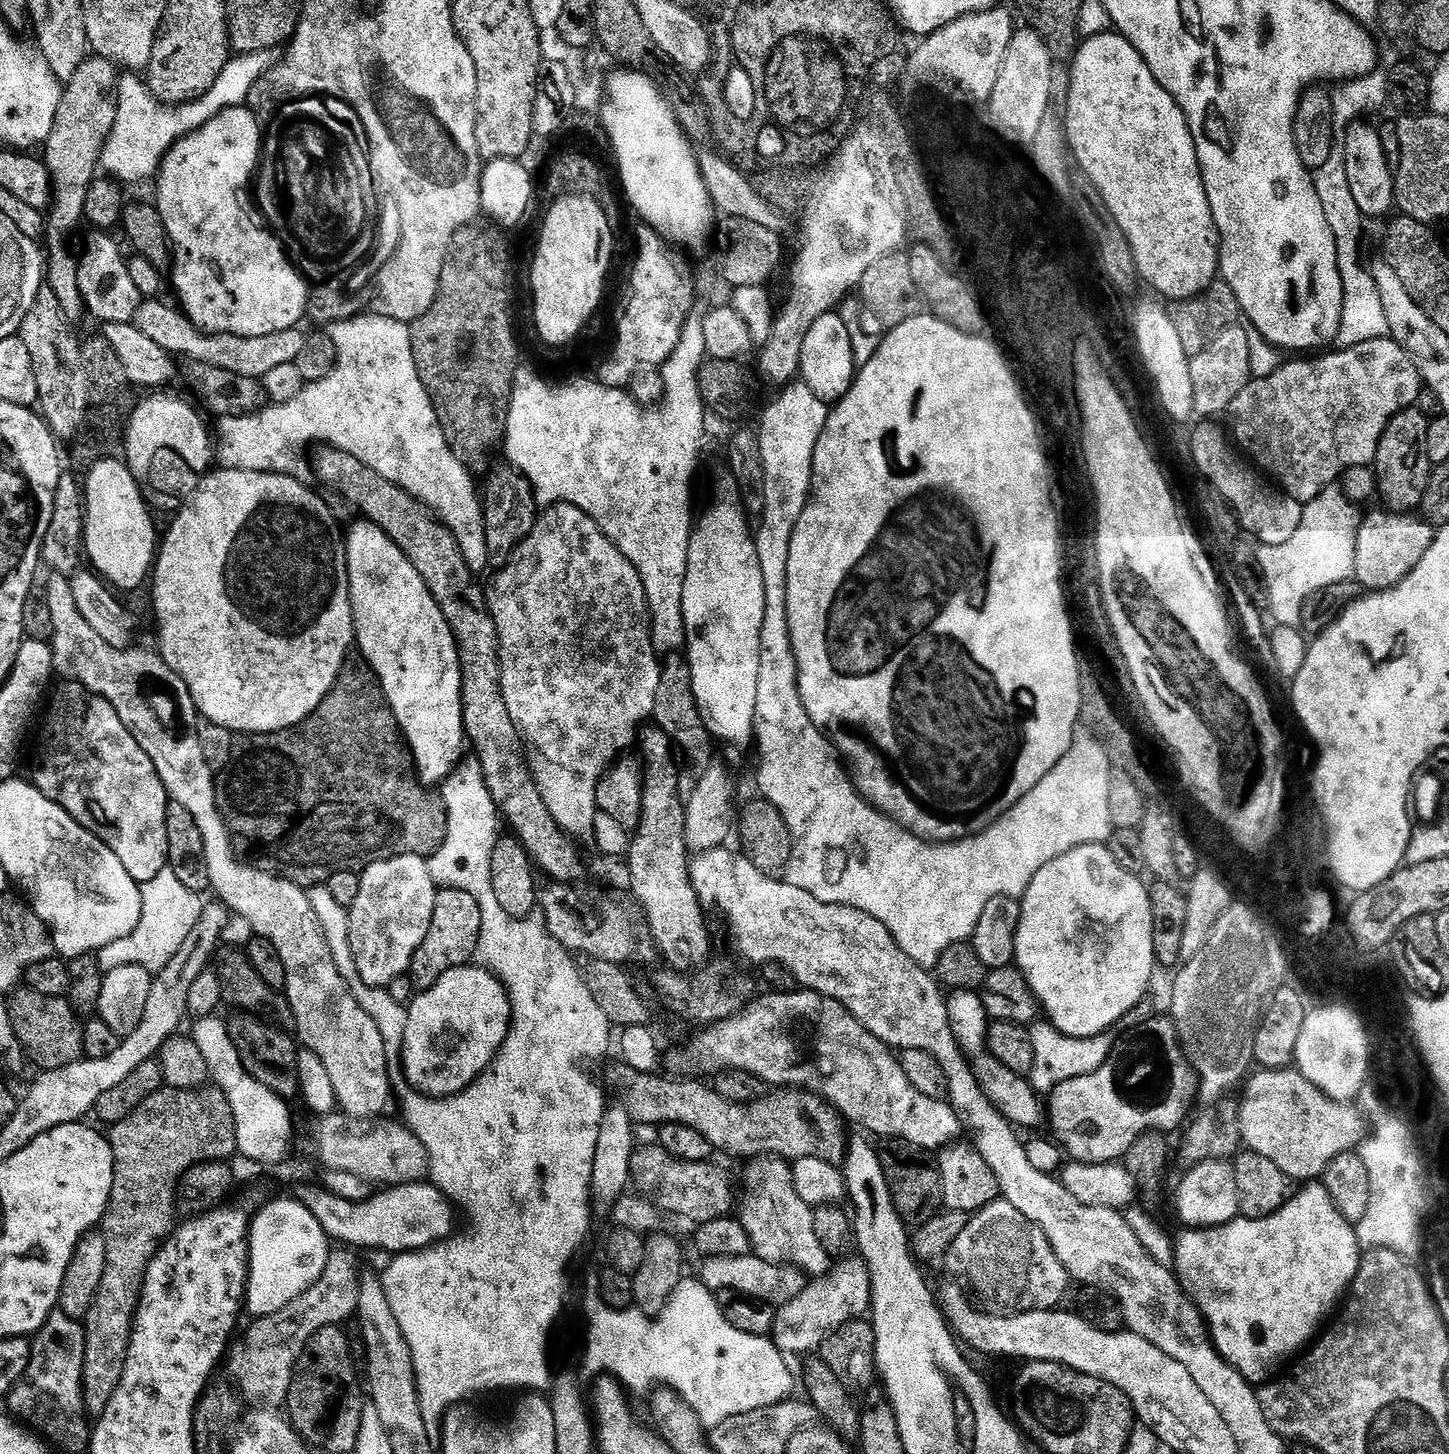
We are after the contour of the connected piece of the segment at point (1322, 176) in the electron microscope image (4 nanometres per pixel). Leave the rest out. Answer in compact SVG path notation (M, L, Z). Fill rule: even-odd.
M1333 158L1326 166L1315 169L1314 183L1318 190L1318 202L1322 202L1322 211L1326 214L1326 222L1330 222L1330 230L1336 239L1338 250L1338 270L1342 274L1342 318L1334 337L1337 349L1358 346L1362 342L1382 340L1388 336L1386 326L1386 310L1382 310L1382 294L1378 294L1378 286L1374 282L1371 271L1364 268L1364 260L1360 257L1360 239L1364 236L1366 218L1358 210L1358 202L1354 202L1354 194L1350 194L1350 182L1346 182L1344 161Z

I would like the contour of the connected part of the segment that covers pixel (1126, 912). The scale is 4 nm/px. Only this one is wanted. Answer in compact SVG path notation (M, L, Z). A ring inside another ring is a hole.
M1107 843L1083 844L1042 866L1038 874L1030 882L1030 886L1020 900L1020 921L1016 931L1016 959L1015 967L1026 978L1030 990L1035 994L1039 1007L1047 1019L1062 1034L1070 1038L1090 1038L1103 1032L1115 1029L1119 1020L1123 1021L1130 1010L1140 1007L1144 996L1148 992L1148 983L1152 980L1152 971L1157 971L1158 965L1154 954L1154 914L1150 914L1150 888L1139 875L1127 872L1115 861L1114 856L1108 849Z

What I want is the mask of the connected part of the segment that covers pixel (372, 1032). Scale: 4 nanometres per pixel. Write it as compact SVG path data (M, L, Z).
M59 574L49 577L48 589L43 589L42 595L50 606L55 675L75 680L114 706L114 714L122 718L122 726L130 730L138 746L146 750L146 758L154 762L154 770L158 770L158 778L162 778L171 803L186 806L190 818L198 824L206 854L208 882L211 891L220 895L217 896L219 903L229 913L244 919L255 935L266 938L274 950L278 950L278 958L282 958L282 966L286 966L286 986L282 992L288 995L288 1004L292 1007L295 1035L299 1043L318 1054L322 1066L326 1066L339 1111L359 1120L379 1117L388 1104L390 1068L382 1034L374 1018L358 1006L348 982L338 974L334 954L330 954L330 946L310 906L307 891L281 876L253 868L237 856L228 827L216 809L216 781L204 756L198 724L196 728L196 703L190 698L190 690L186 690L186 682L182 682L155 651L132 647L121 650L98 638L98 634L90 630L90 622L78 614L69 577Z

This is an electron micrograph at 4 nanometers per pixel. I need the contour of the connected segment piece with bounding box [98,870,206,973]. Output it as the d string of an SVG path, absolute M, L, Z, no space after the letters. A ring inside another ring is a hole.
M165 870L158 874L158 878L150 878L150 882L142 885L142 918L138 926L126 937L118 942L112 942L98 954L98 963L101 973L109 972L117 968L122 962L122 958L142 958L143 963L148 966L163 965L174 954L178 954L178 946L186 942L190 930L198 926L201 914L204 913L206 904L201 893L186 890L174 874ZM144 956L144 957L140 957Z

